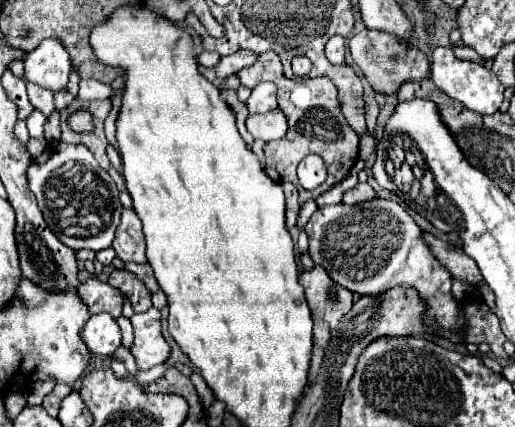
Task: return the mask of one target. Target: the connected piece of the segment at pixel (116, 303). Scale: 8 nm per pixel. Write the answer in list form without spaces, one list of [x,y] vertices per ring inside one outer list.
[[[95,276],[89,278],[87,282],[83,282],[77,288],[79,298],[85,302],[87,310],[91,314],[99,314],[99,312],[107,312],[113,318],[121,316],[121,308],[123,308],[123,296],[117,288],[99,282]]]

